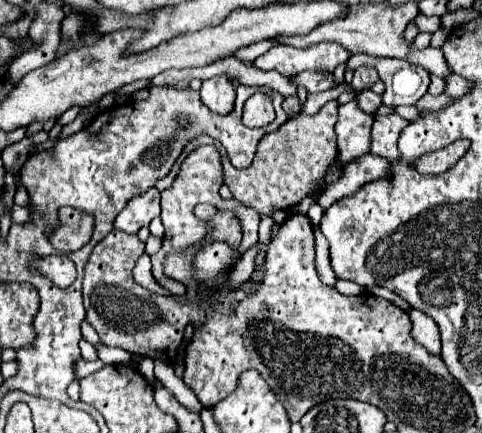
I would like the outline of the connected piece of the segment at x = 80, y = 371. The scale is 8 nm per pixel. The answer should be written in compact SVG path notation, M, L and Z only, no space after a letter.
M80 360L80 362L76 364L76 378L84 378L84 376L88 376L88 374L96 372L96 370L98 370L98 368L102 368L102 366L104 366L104 362L102 362L102 360L96 360L96 362Z

